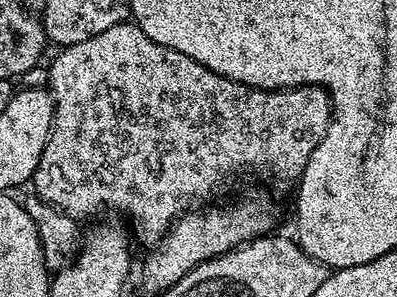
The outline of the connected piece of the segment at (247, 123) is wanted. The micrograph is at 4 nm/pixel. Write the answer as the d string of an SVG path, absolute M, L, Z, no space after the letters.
M131 20L117 24L113 28L105 28L105 32L97 32L97 36L89 40L81 40L81 44L64 46L58 53L59 55L49 62L51 72L49 89L51 99L55 102L55 119L51 125L51 135L45 144L45 152L41 152L41 160L35 169L34 193L42 202L48 202L56 210L63 211L68 218L76 220L91 218L102 210L120 210L121 213L127 214L126 221L134 237L138 241L140 238L147 248L158 246L175 219L188 213L196 204L202 203L199 201L209 197L214 192L215 185L225 181L230 174L239 174L242 170L259 170L266 162L271 162L275 158L277 177L298 179L305 164L309 164L309 156L315 154L317 144L321 144L331 123L331 96L322 86L289 86L281 90L262 90L246 86L237 80L213 72L208 66L202 66L197 60L185 56L185 52L177 52L173 48L165 48L149 40L143 29Z

